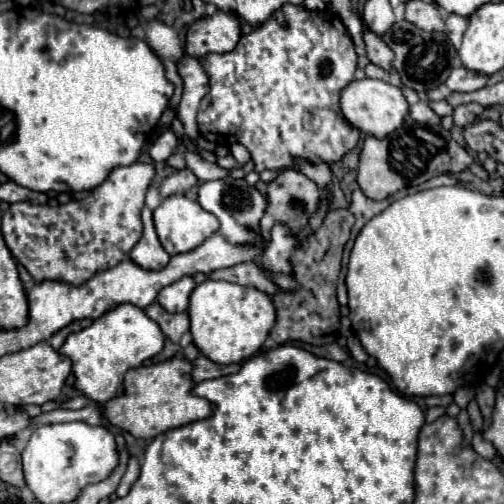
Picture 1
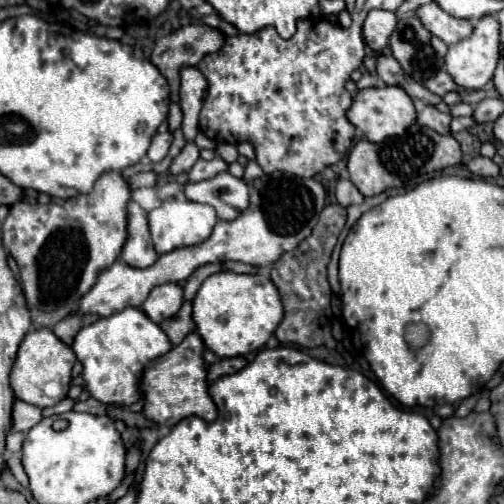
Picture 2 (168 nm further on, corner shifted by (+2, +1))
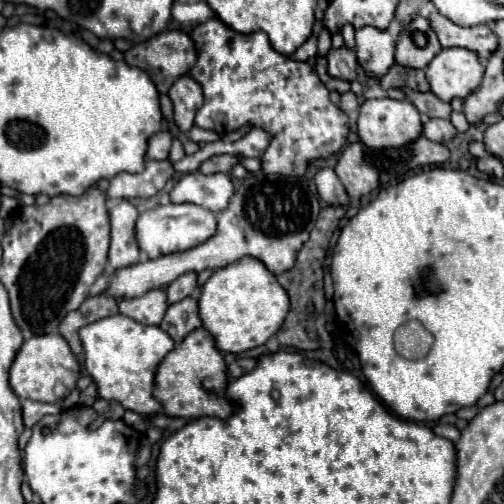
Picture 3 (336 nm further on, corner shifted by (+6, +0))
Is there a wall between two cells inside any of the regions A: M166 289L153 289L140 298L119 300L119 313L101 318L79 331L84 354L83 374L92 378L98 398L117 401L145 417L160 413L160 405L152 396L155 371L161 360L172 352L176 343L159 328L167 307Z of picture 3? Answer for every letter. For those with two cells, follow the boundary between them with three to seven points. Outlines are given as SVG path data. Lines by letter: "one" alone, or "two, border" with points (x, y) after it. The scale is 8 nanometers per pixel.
A: two, border (119, 313), (123, 313), (140, 323), (157, 325)

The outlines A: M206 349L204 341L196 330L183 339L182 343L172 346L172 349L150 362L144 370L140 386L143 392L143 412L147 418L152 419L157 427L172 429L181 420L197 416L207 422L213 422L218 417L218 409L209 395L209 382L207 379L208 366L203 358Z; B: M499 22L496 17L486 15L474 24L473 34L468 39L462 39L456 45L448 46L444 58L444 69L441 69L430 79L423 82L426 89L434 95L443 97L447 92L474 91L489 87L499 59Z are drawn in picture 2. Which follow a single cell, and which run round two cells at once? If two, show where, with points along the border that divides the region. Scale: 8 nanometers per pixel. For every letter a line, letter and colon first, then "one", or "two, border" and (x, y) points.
A: one
B: two, border (444, 69), (453, 80), (464, 90)

